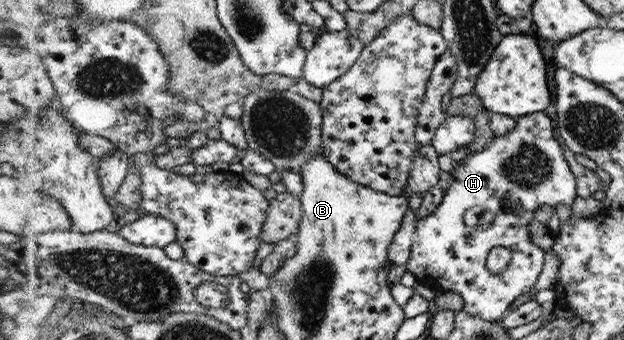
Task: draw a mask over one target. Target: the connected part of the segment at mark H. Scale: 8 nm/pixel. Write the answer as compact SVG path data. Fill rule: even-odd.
M543 111L517 118L513 130L505 135L495 136L482 151L463 158L461 164L450 174L453 182L445 191L442 205L439 205L435 213L416 223L411 255L406 263L408 272L417 277L418 284L438 291L455 291L465 302L463 311L471 316L488 322L503 319L515 299L537 284L544 267L546 250L531 240L529 231L529 223L535 217L533 211L543 205L553 208L555 205L571 206L577 197L575 175L569 169L563 157L563 149L553 135L551 119ZM497 246L513 252L509 268L504 272L507 276L497 276L487 270L487 256Z

